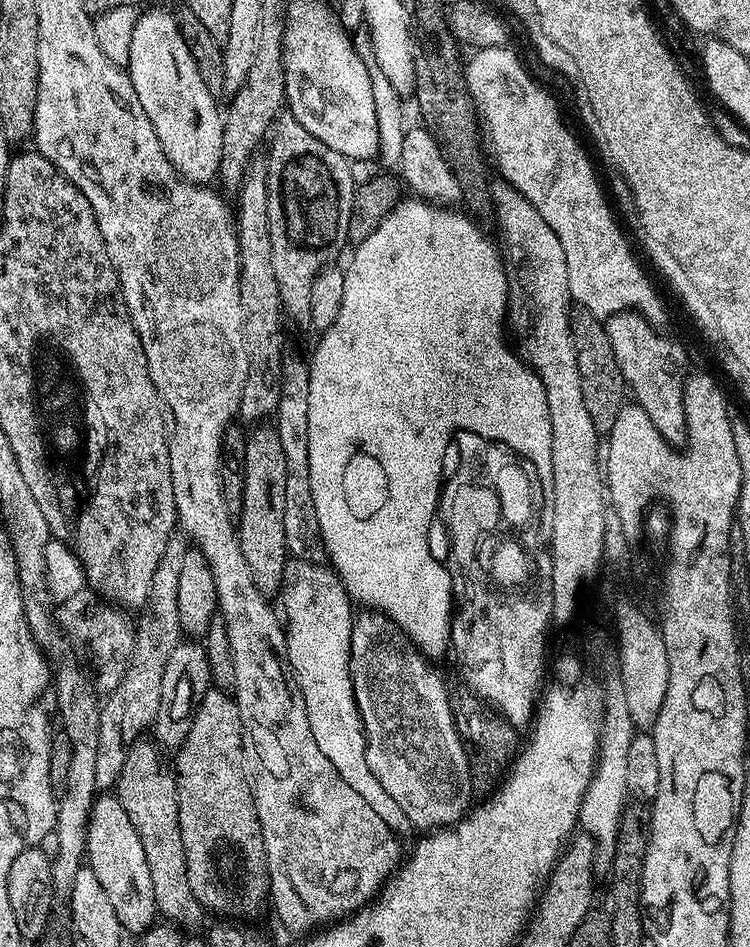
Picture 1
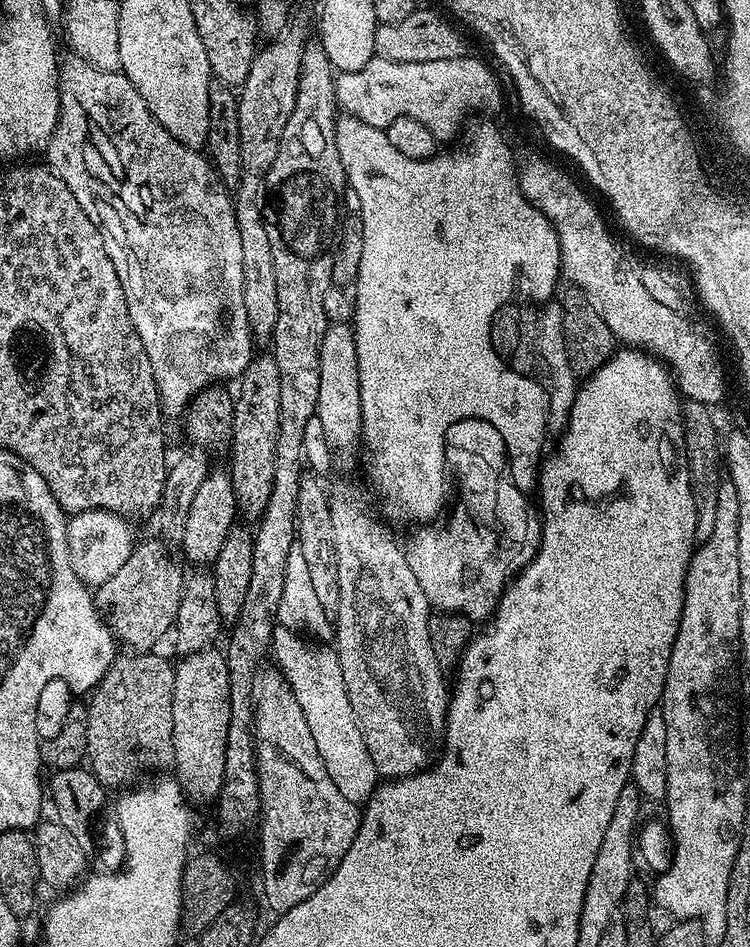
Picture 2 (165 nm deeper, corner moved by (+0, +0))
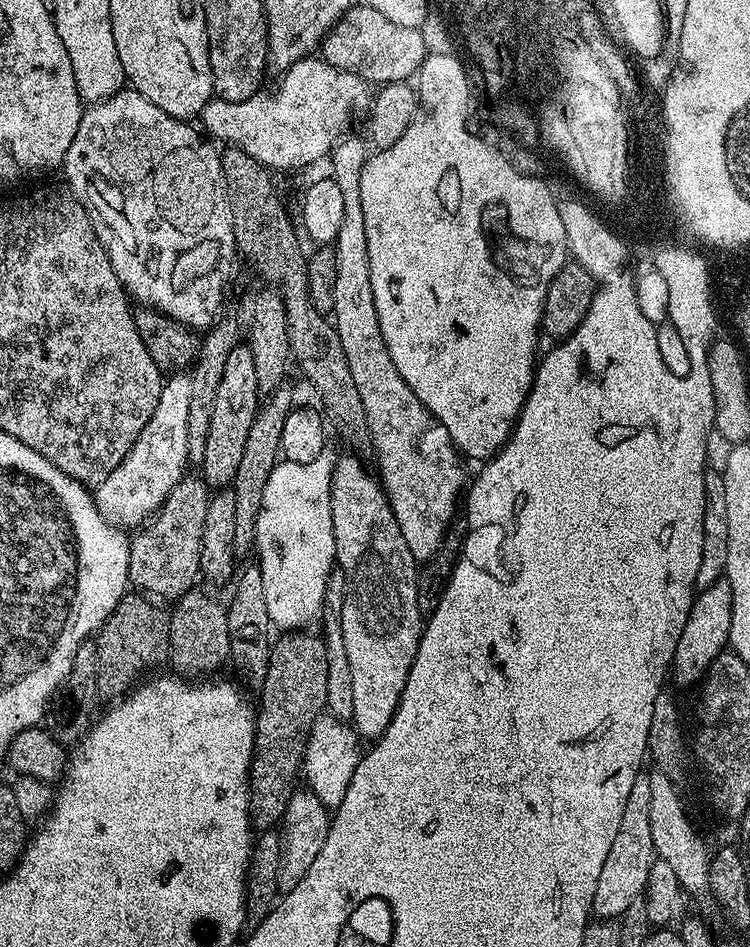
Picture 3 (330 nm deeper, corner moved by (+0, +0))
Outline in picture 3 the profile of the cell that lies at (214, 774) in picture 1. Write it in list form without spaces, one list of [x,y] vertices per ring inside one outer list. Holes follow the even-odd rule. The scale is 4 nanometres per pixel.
[[[189,590],[171,605],[168,617],[168,655],[170,664],[184,678],[196,678],[199,672],[212,672],[230,656],[228,609],[208,592]]]

